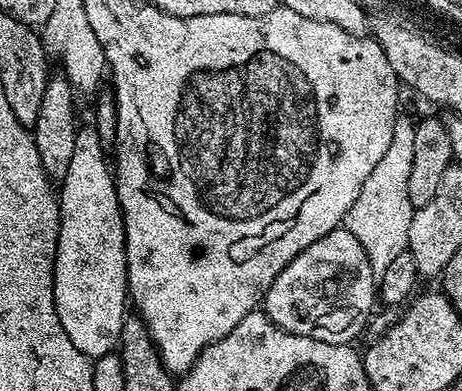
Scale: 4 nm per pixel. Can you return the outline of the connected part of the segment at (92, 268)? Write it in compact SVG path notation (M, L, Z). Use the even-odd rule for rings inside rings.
M80 125L75 136L74 152L67 174L59 182L60 206L59 240L52 270L52 298L64 333L72 345L88 357L96 360L118 347L122 334L122 322L127 315L128 280L126 278L125 219L118 201L116 179L105 160L105 146L99 138L96 125Z

